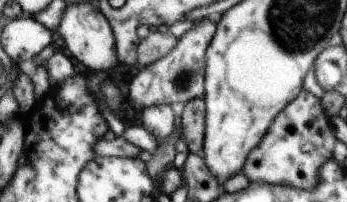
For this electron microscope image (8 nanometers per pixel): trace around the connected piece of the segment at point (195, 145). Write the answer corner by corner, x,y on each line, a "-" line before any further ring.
199,97
189,100
181,116
182,138
193,153
203,156
205,135
205,100

